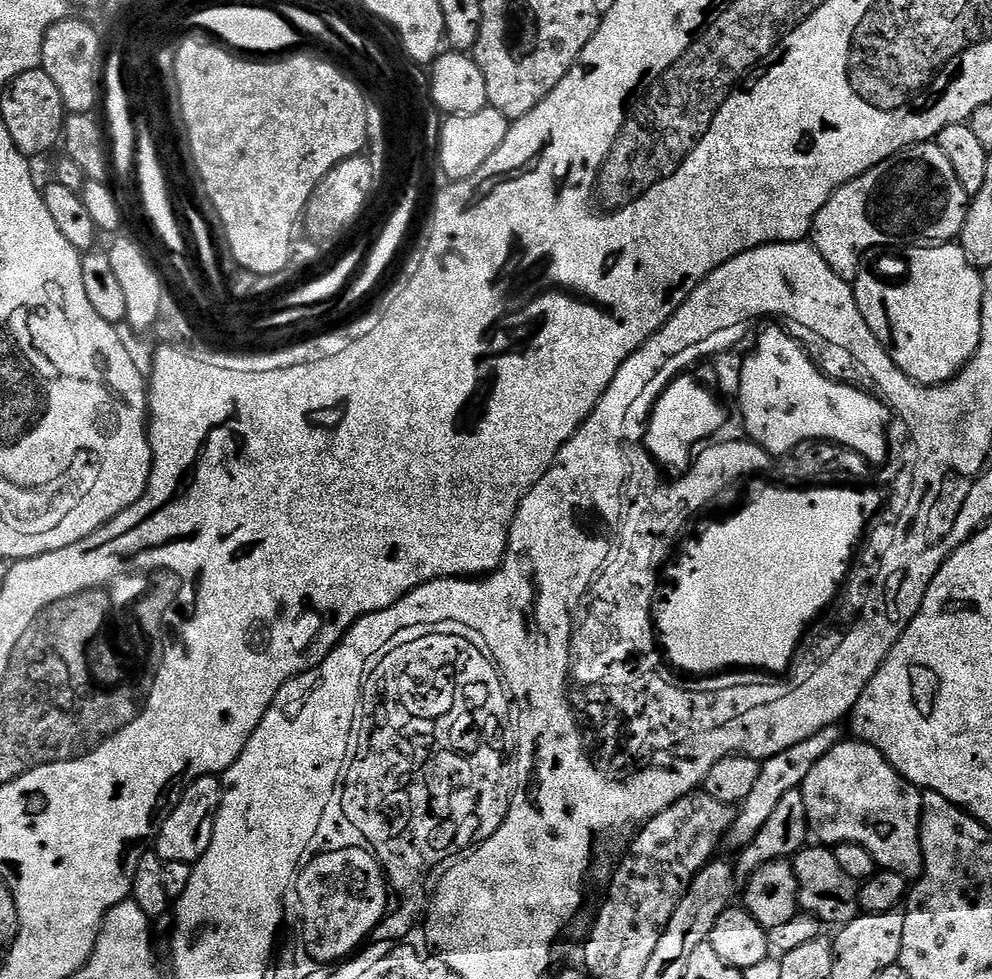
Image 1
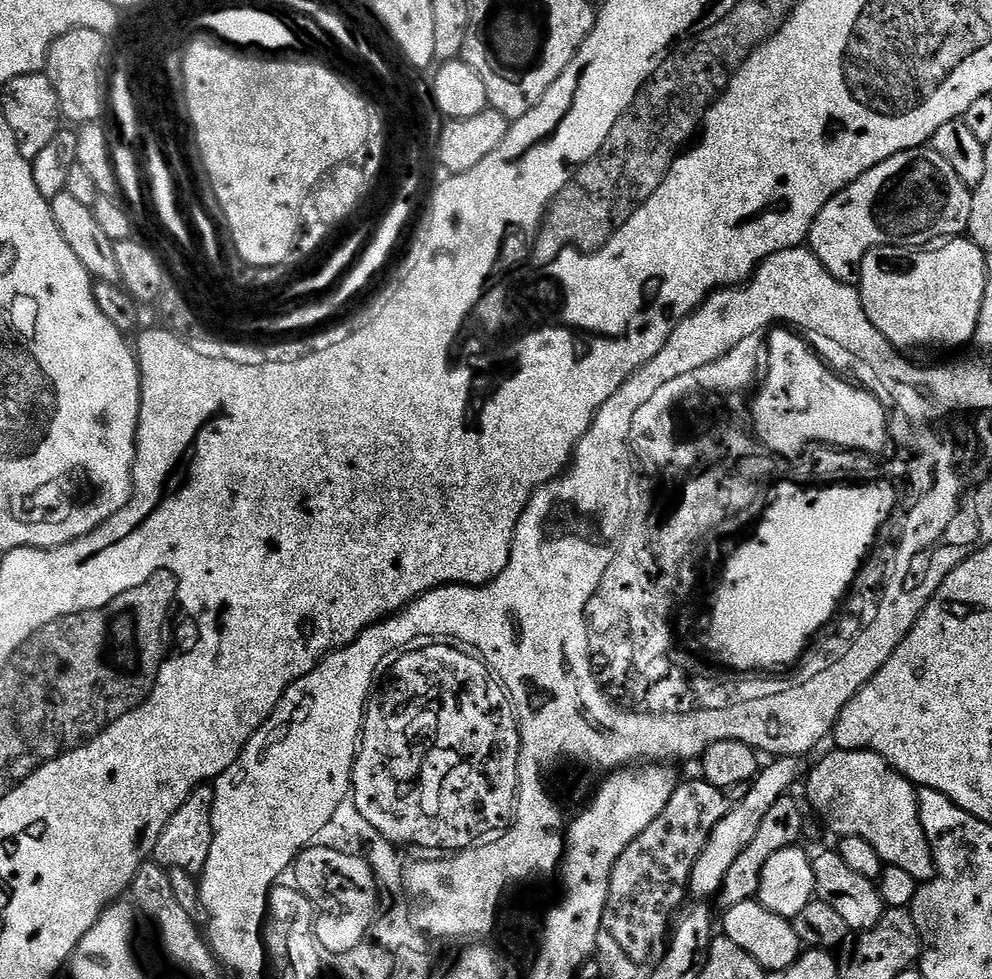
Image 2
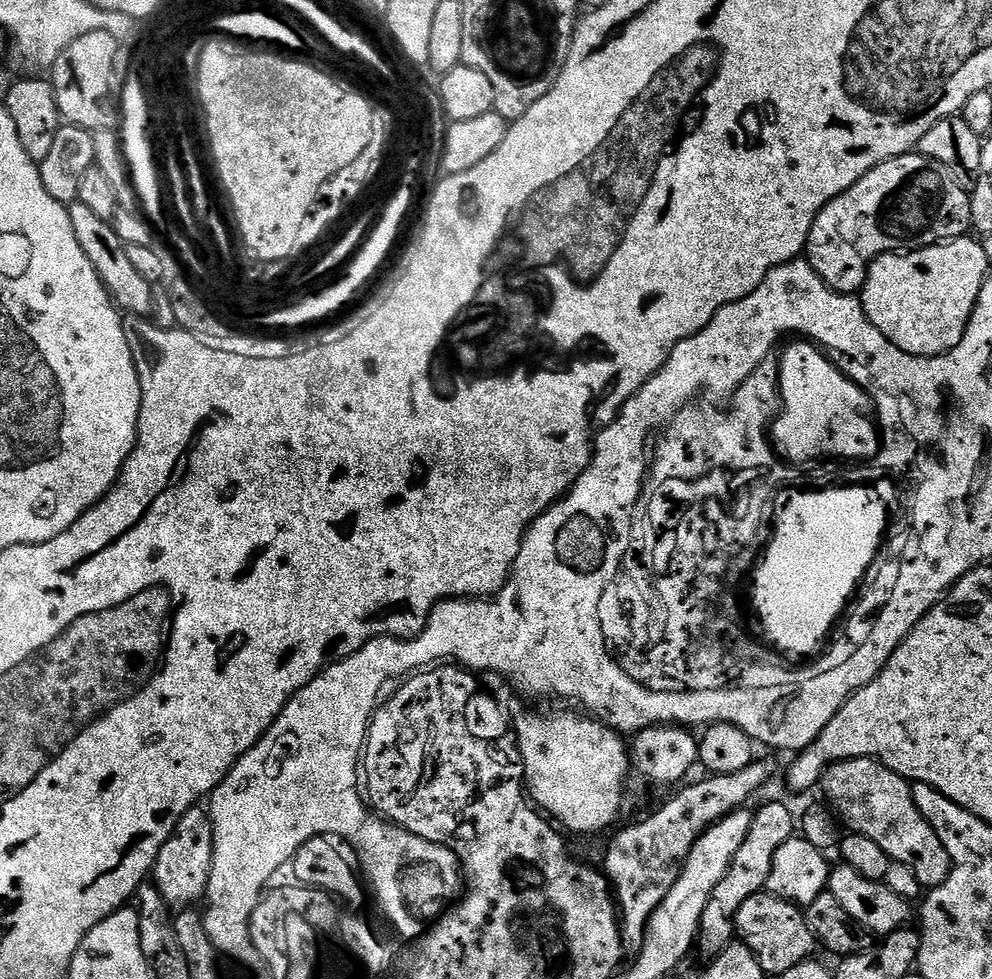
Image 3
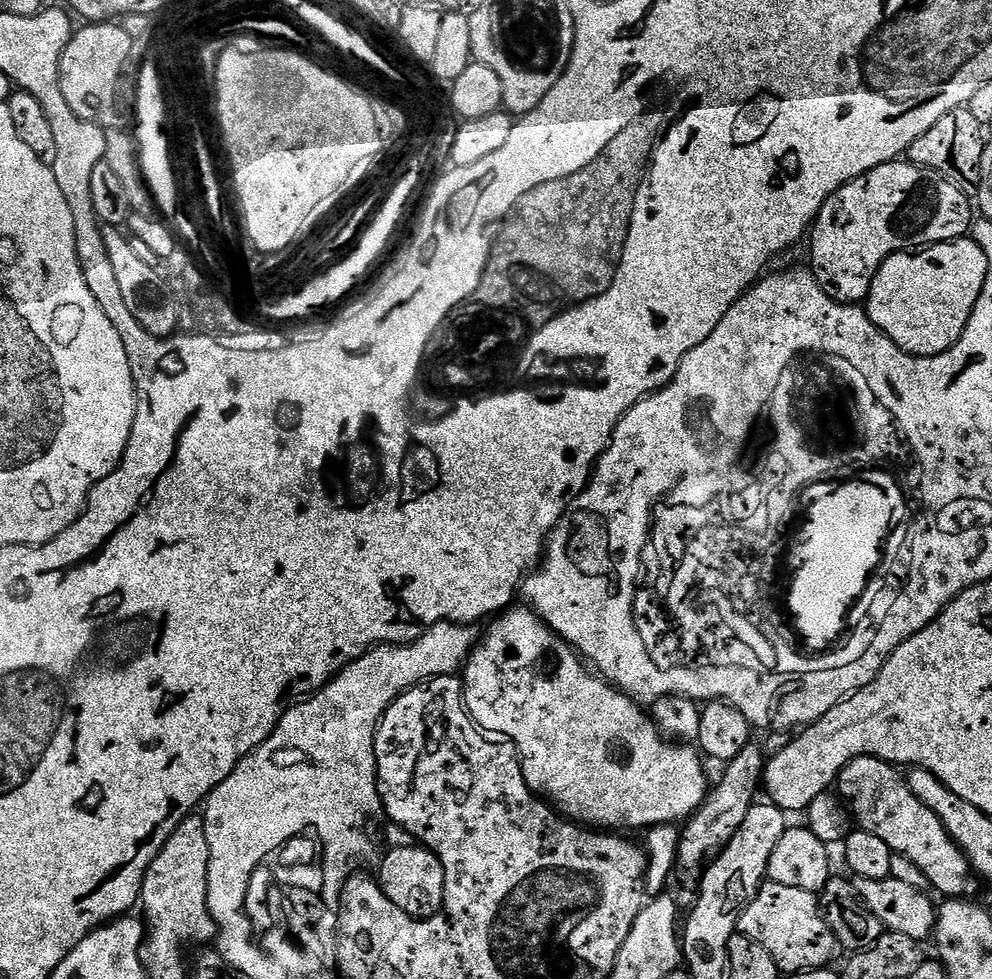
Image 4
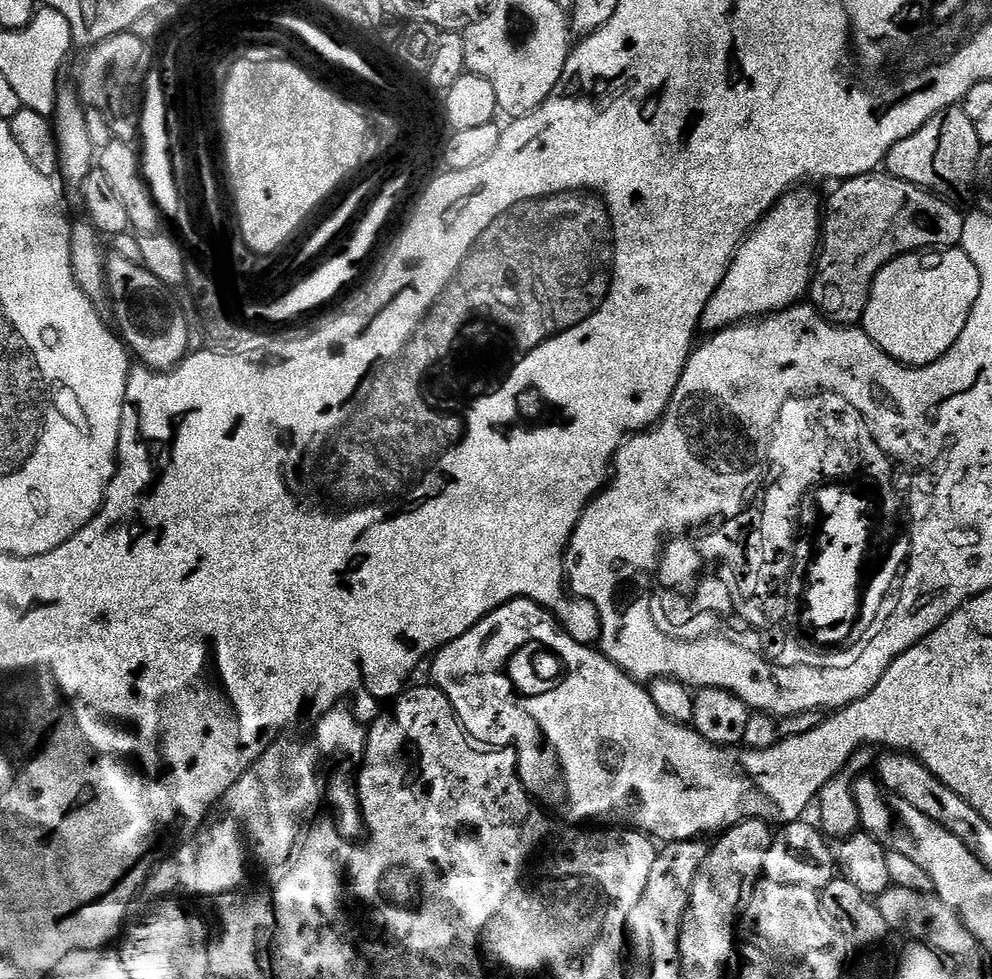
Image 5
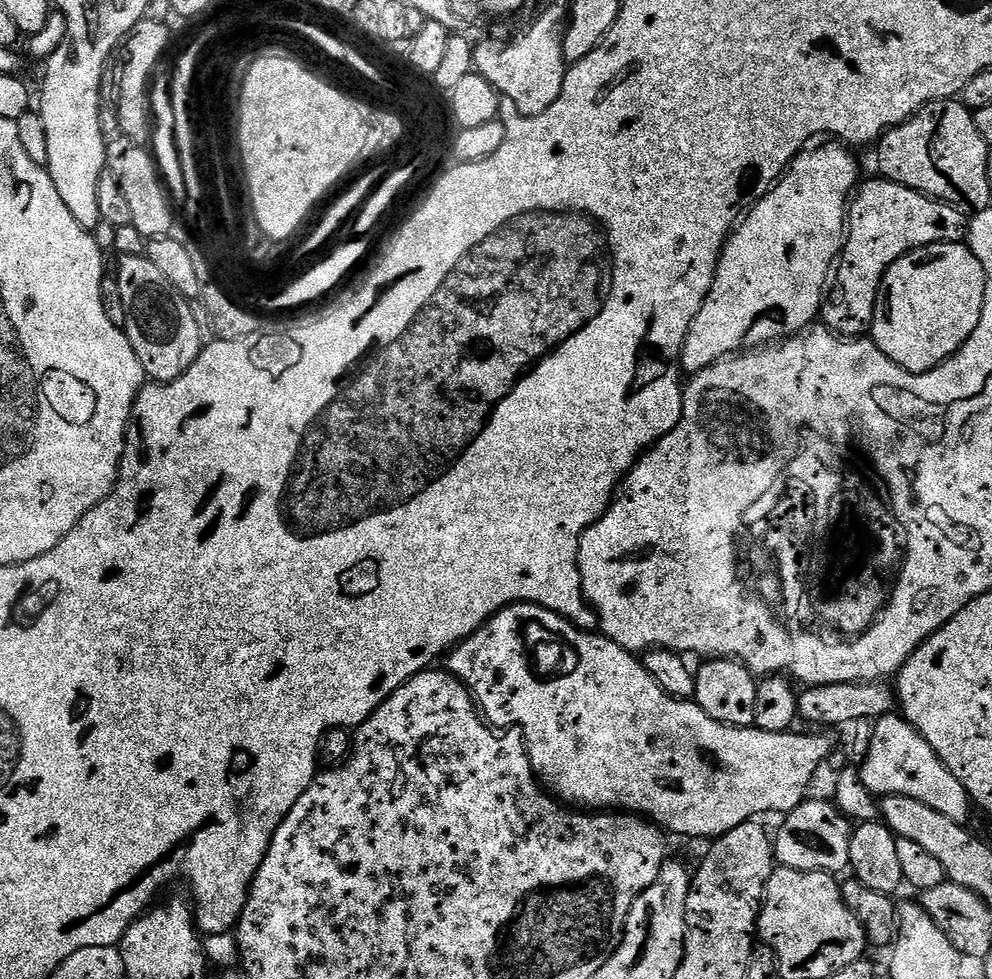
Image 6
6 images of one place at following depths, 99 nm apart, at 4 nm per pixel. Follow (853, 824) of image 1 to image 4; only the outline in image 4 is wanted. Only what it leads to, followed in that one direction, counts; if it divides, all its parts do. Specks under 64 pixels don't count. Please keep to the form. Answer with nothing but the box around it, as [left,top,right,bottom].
[838,757,973,898]

